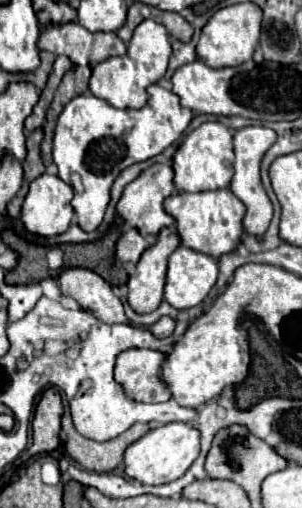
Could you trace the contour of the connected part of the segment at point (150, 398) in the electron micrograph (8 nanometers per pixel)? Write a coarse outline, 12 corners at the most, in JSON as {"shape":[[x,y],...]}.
{"shape":[[126,350],[114,376],[136,402],[172,398],[166,354]]}

